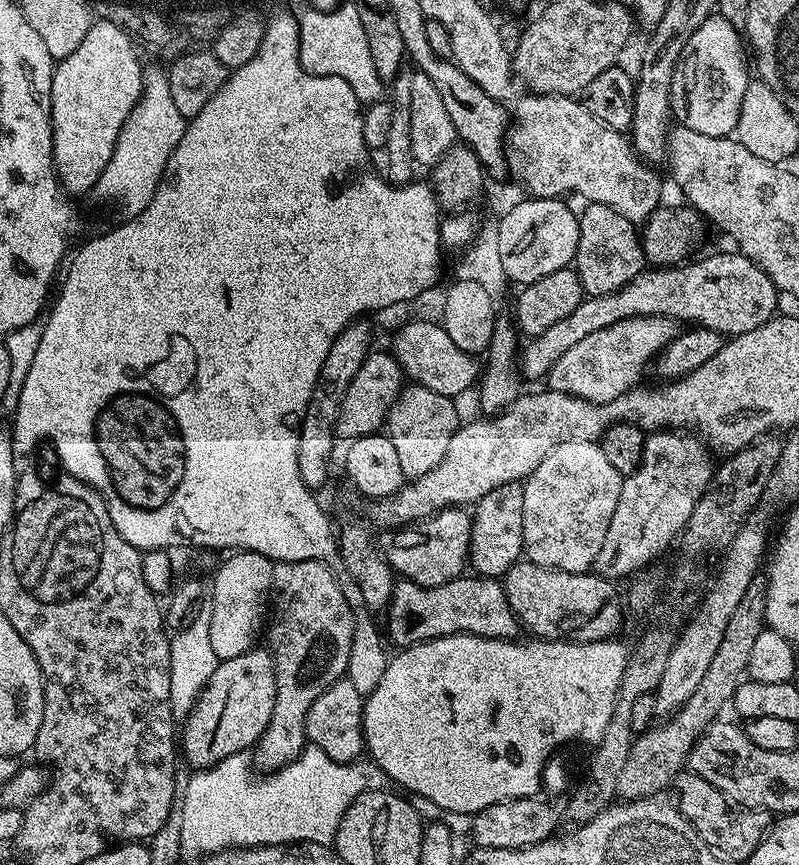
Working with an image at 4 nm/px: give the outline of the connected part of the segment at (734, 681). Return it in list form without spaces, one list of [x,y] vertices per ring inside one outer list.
[[[757,574],[750,582],[750,586],[746,586],[746,594],[742,594],[742,598],[738,602],[738,606],[734,609],[734,614],[730,618],[730,622],[726,625],[726,630],[722,634],[722,642],[718,642],[718,650],[714,653],[714,659],[710,662],[710,666],[706,666],[706,674],[702,678],[702,682],[698,685],[698,690],[694,690],[694,694],[690,694],[690,698],[677,710],[667,717],[665,724],[657,723],[655,726],[649,727],[647,732],[641,732],[636,739],[632,741],[632,749],[630,750],[630,758],[626,758],[626,766],[622,770],[622,775],[618,778],[617,797],[621,801],[640,800],[644,796],[658,796],[665,790],[664,787],[671,785],[675,781],[677,774],[685,771],[688,755],[691,754],[696,739],[708,729],[711,724],[716,723],[720,712],[725,707],[729,707],[732,695],[738,690],[738,686],[745,679],[748,663],[750,662],[750,650],[754,650],[754,642],[758,638],[758,634],[765,631],[764,614],[766,612],[766,594],[768,593],[768,582],[763,575]]]

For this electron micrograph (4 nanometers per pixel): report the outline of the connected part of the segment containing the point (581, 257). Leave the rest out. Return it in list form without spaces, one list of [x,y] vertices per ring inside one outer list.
[[[585,203],[579,213],[578,250],[574,267],[588,296],[616,292],[638,273],[645,271],[644,246],[641,233],[633,221],[618,210],[602,204]]]

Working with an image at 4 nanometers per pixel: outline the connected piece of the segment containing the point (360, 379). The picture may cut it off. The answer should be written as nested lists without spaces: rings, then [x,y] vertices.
[[[373,350],[362,362],[358,374],[354,374],[354,382],[350,382],[350,390],[346,390],[346,398],[342,398],[342,406],[338,410],[336,423],[337,437],[360,439],[363,436],[379,433],[385,427],[388,411],[400,397],[406,387],[406,377],[400,363],[391,351]]]

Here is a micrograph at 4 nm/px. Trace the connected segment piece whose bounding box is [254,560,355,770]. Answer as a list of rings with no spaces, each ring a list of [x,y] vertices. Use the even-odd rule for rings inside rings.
[[[307,560],[306,562],[276,562],[272,565],[272,591],[270,593],[270,624],[272,620],[272,644],[270,643],[270,651],[272,661],[274,662],[274,678],[276,679],[276,693],[274,694],[274,714],[270,718],[270,722],[266,726],[266,730],[260,735],[260,741],[254,745],[254,760],[264,767],[264,770],[275,770],[286,767],[289,762],[295,760],[306,746],[306,737],[304,734],[304,723],[306,722],[306,714],[310,710],[310,706],[314,706],[314,698],[318,698],[318,694],[325,692],[330,686],[334,686],[334,682],[345,679],[347,670],[347,662],[350,657],[351,638],[354,636],[355,618],[347,600],[338,590],[338,583],[335,582],[335,576],[331,567],[323,560]]]

